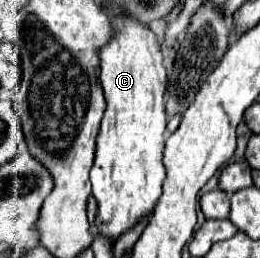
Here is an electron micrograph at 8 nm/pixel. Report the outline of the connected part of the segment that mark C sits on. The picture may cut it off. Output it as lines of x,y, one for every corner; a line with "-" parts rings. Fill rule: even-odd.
114,16
112,28
114,38
100,50
100,80
106,94
106,112
102,118
100,134
96,140
96,160
90,170
92,182
92,196
98,202
98,214
94,220
96,234
116,242
124,232
132,230
144,218
150,218
158,198
162,196
162,182
166,178
162,166
162,150
166,140
166,112
164,112
164,92
166,92
166,70
162,66
162,50
156,34
150,26
128,18
128,16

